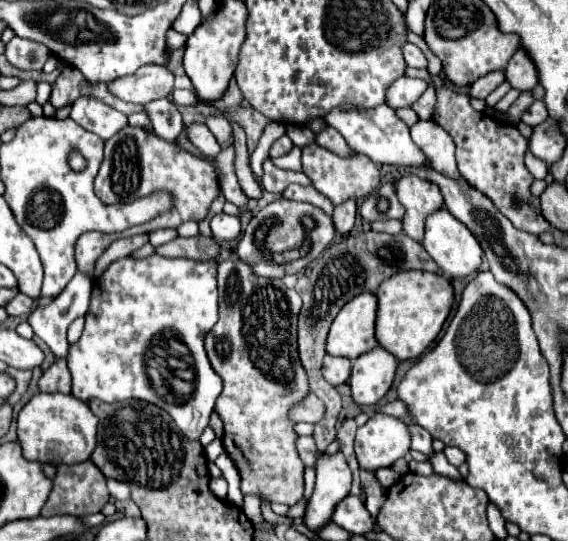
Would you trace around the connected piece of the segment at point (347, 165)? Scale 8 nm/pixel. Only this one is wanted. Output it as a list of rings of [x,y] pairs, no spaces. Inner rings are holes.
[[[312,145],[302,149],[302,171],[312,179],[312,185],[326,195],[334,205],[338,205],[344,199],[364,199],[368,193],[376,191],[380,187],[380,171],[376,163],[372,163],[364,155],[356,155],[356,159],[344,159],[338,155],[332,155],[332,151]]]

